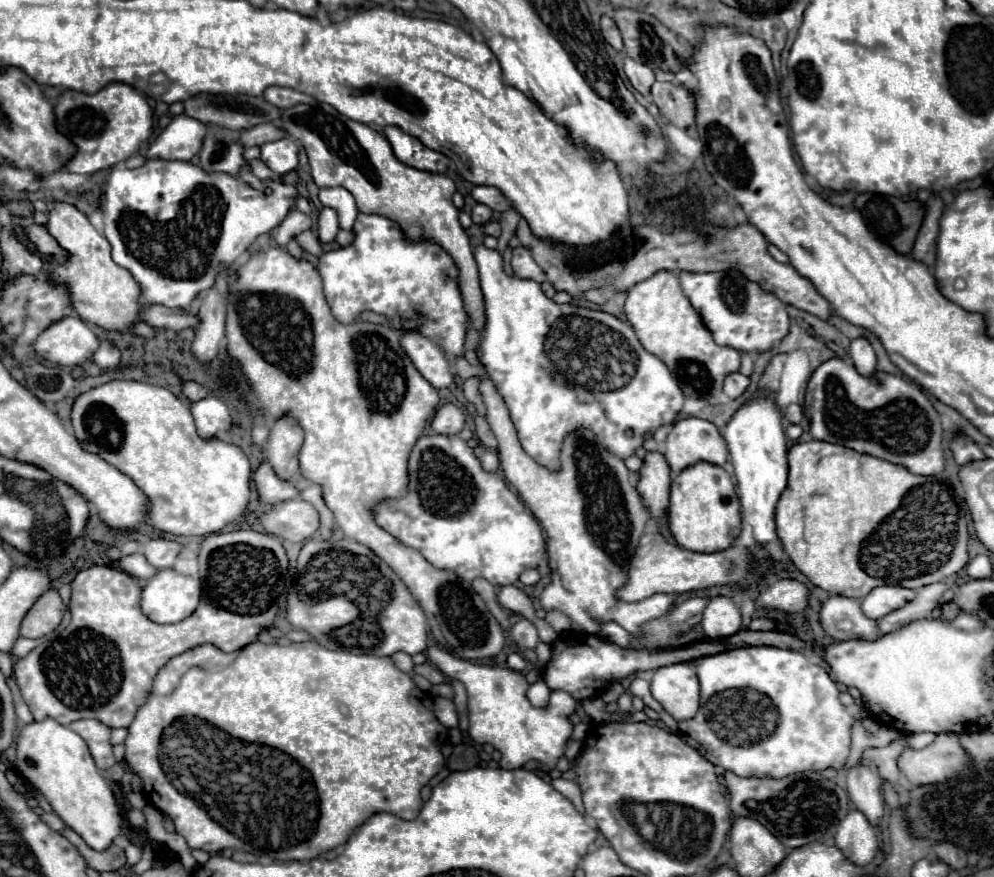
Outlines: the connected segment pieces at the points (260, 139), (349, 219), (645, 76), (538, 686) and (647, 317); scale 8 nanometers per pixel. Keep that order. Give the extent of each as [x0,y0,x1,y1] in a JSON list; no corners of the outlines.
[[236,123,286,147],[320,187,358,231],[624,57,654,97],[526,681,550,707],[624,271,740,397]]

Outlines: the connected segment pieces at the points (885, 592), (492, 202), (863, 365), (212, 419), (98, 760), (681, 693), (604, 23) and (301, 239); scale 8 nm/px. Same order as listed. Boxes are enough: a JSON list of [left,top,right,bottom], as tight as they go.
[[860,585,916,619],[472,187,510,211],[850,337,878,377],[192,397,232,439],[70,719,116,769],[650,663,700,721],[600,15,624,51],[296,231,324,257]]

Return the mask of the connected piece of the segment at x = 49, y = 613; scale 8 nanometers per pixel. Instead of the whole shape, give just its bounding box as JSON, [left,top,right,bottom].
[20,589,66,639]

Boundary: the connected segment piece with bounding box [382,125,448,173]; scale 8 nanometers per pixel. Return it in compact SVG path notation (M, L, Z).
M392 125L384 127L382 133L390 141L394 155L402 163L416 167L416 169L422 169L422 171L432 171L432 173L444 173L446 171L448 157L438 153L438 151L424 147L416 137L410 137L408 133L402 133L402 129L392 127Z

